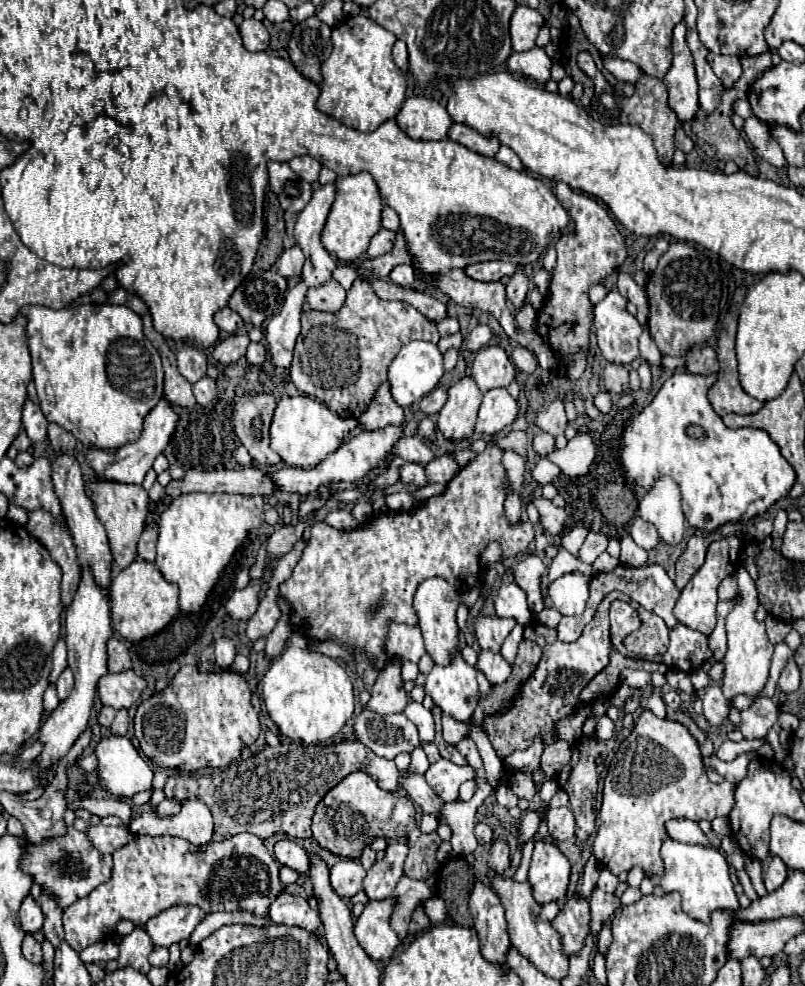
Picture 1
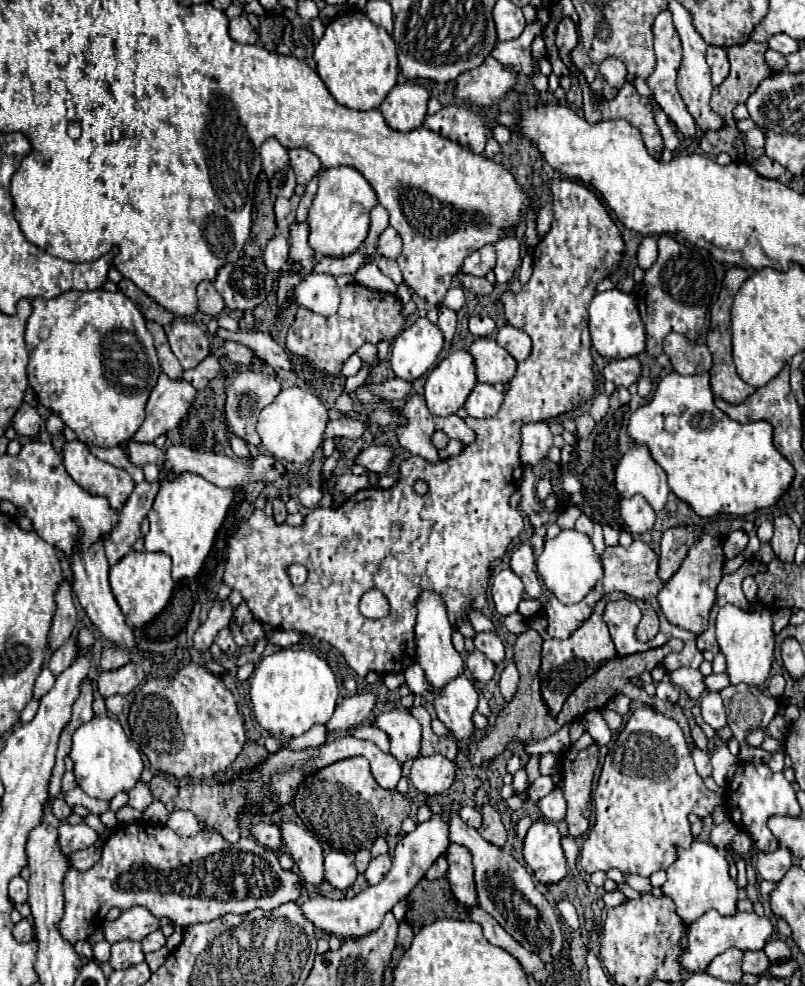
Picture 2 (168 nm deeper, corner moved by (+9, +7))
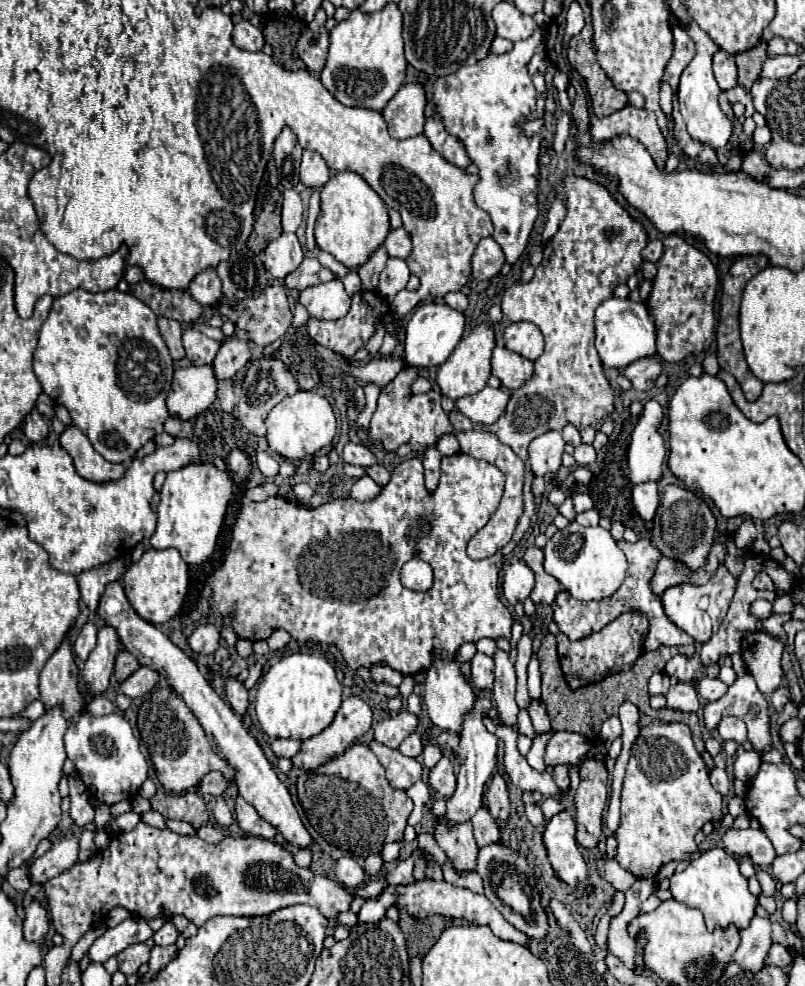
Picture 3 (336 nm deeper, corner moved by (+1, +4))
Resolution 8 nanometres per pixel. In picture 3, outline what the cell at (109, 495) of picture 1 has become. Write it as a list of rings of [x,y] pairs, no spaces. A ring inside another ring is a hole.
[[[67,427],[59,437],[61,447],[71,455],[77,473],[93,483],[107,483],[125,477],[127,467],[123,463],[105,461],[89,443],[89,439],[75,427]]]

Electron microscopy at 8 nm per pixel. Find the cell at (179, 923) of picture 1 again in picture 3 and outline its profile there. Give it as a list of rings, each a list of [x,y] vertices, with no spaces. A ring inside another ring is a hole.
[[[131,915],[129,919],[125,919],[113,929],[107,929],[99,939],[95,939],[87,955],[91,961],[105,963],[109,957],[119,955],[125,947],[133,943],[145,943],[151,937],[153,929],[147,925],[147,921],[137,915]]]

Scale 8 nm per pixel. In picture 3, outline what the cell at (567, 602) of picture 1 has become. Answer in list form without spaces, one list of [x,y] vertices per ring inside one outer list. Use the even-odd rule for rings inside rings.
[[[571,521],[565,529],[557,531],[543,549],[545,571],[553,575],[565,591],[579,601],[597,601],[613,595],[625,579],[627,561],[623,551],[613,541],[611,533],[603,527],[581,527]]]

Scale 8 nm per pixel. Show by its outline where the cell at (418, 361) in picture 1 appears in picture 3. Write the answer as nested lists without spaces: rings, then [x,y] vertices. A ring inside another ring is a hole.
[[[425,303],[417,307],[405,329],[405,363],[417,369],[431,369],[445,363],[447,357],[453,353],[455,345],[461,341],[463,329],[465,317],[449,309],[445,303]]]

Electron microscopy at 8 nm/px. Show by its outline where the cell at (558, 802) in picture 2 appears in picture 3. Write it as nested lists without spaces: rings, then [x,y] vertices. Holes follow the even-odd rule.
[[[557,765],[555,767],[555,773],[553,773],[553,779],[557,783],[557,787],[561,791],[567,791],[569,789],[569,775],[567,775],[567,765]]]

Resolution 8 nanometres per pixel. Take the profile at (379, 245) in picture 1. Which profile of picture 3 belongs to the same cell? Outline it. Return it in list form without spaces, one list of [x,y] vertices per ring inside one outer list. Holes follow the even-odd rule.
[[[401,227],[401,229],[395,229],[387,235],[385,239],[385,247],[387,247],[387,253],[389,257],[399,257],[399,259],[407,259],[407,255],[411,253],[411,237],[409,233]]]

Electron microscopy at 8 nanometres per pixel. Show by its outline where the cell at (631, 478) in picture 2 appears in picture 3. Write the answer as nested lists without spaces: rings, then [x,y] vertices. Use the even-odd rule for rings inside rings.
[[[649,399],[645,403],[643,415],[635,425],[631,435],[631,445],[627,451],[629,463],[629,481],[631,485],[639,483],[659,483],[663,477],[663,461],[667,455],[663,435],[659,433],[663,409],[657,401]]]

